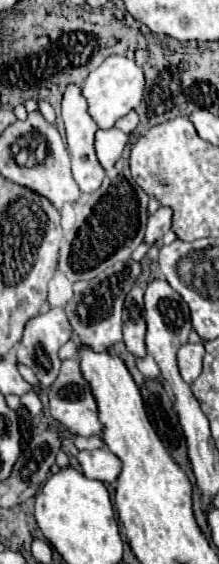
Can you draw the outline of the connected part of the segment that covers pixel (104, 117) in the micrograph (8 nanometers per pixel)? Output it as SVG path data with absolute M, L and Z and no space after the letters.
M112 55L86 77L86 81L82 85L82 95L88 103L88 113L98 123L98 127L100 129L112 129L118 119L128 115L142 101L144 73L136 65L136 61L122 57L122 55Z

